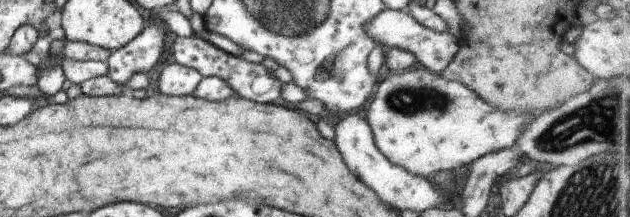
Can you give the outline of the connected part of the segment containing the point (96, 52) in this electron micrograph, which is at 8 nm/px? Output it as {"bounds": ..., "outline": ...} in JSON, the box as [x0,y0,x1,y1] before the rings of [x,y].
{"bounds":[37,40,112,76],"outline":[[[66,40],[58,55],[50,51],[49,48],[46,62],[37,68],[38,76],[41,71],[49,68],[53,69],[58,65],[62,66],[65,61],[106,61],[112,56],[112,53],[112,50],[106,50],[106,48],[100,48],[100,46],[94,46],[87,42],[70,42]]]}

